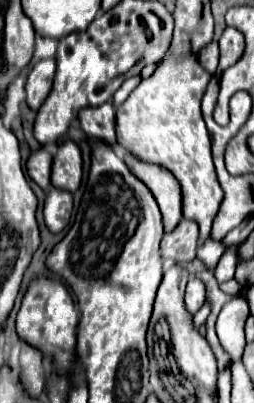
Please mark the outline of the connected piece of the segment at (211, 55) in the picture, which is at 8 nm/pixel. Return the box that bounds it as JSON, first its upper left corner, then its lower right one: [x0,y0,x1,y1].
[199,42,220,74]

